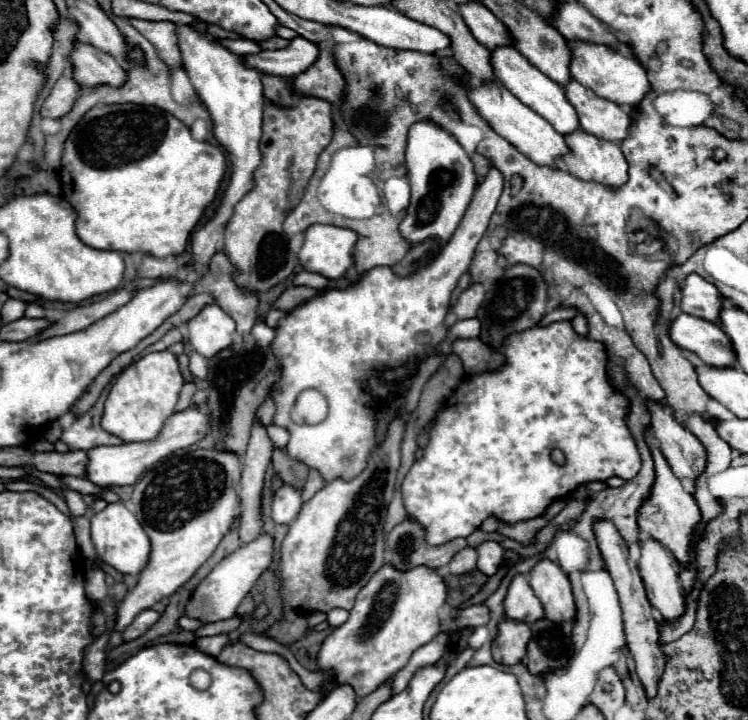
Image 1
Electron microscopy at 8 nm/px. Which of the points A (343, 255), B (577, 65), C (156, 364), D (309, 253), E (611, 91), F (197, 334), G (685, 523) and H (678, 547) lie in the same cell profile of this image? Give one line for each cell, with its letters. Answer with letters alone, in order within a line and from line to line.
A D
B E
C
F
G H

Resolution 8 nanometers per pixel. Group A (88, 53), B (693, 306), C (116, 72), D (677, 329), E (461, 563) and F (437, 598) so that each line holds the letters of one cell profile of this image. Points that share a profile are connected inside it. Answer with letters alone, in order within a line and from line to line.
A C
B
D
E
F

